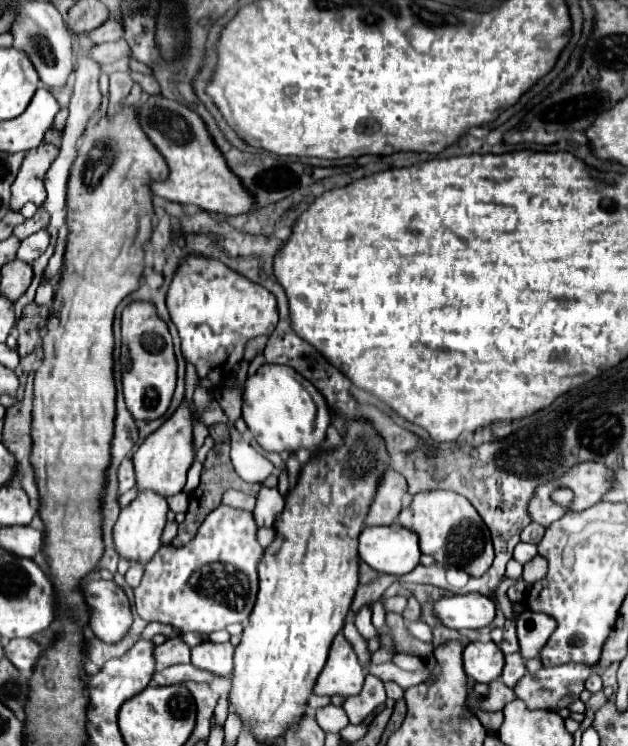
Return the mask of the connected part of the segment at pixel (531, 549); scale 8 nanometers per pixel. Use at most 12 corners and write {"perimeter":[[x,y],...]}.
{"perimeter":[[519,542],[513,558],[521,564],[537,556],[537,544]]}

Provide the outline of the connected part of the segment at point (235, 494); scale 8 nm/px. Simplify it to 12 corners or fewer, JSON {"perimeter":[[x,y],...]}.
{"perimeter":[[227,490],[223,504],[253,510],[255,498],[239,490]]}

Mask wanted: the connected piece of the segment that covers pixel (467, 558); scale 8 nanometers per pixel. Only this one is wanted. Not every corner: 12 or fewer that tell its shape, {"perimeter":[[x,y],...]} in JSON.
{"perimeter":[[419,492],[399,524],[443,568],[483,576],[491,534],[467,498]]}

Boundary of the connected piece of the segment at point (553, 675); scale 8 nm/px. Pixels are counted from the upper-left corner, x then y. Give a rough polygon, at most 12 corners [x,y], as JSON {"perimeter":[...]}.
{"perimeter":[[593,666],[525,674],[513,688],[529,710],[567,708]]}

